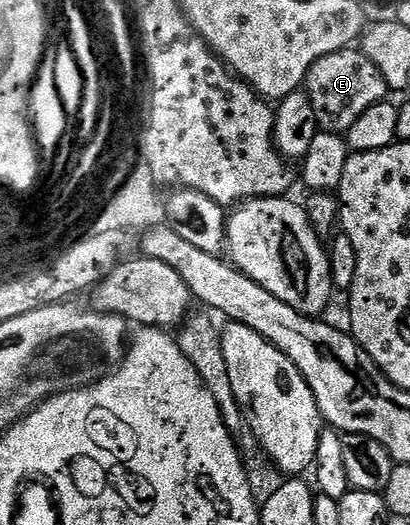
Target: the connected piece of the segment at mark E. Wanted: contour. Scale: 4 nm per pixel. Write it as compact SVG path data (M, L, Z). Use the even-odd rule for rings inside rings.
M349 49L322 57L310 69L306 80L310 105L314 109L317 128L321 132L347 133L350 125L370 109L370 105L385 102L389 94L382 73L364 56L363 50Z

